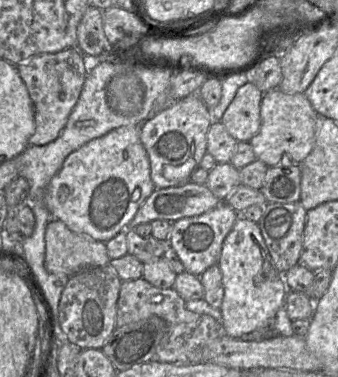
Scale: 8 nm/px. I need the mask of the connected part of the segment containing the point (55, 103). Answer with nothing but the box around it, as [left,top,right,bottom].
[17,46,92,145]

